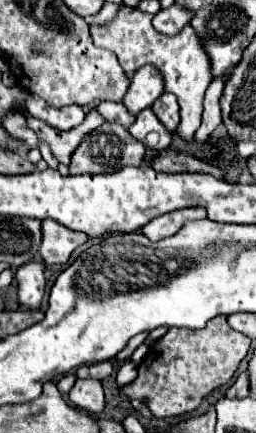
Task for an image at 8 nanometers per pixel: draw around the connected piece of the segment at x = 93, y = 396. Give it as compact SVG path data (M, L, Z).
M77 380L69 392L69 400L91 414L99 414L105 408L103 386L99 380Z

